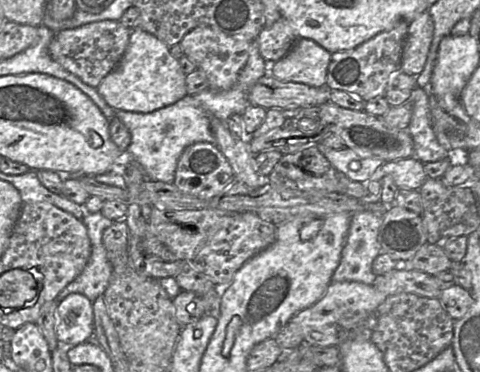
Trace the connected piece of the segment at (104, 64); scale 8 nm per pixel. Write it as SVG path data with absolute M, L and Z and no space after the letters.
M104 20L77 28L64 29L55 34L49 44L49 55L65 70L77 76L86 85L97 88L117 66L129 43L131 30L120 21Z

